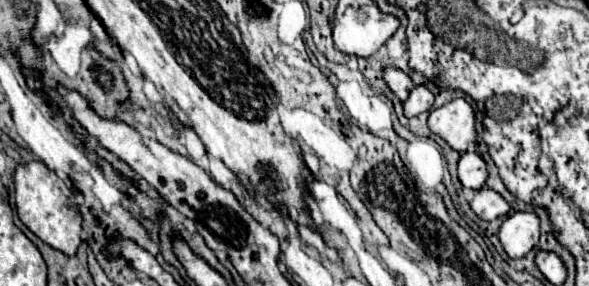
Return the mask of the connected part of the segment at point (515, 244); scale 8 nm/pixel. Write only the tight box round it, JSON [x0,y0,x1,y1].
[500,212,540,260]

